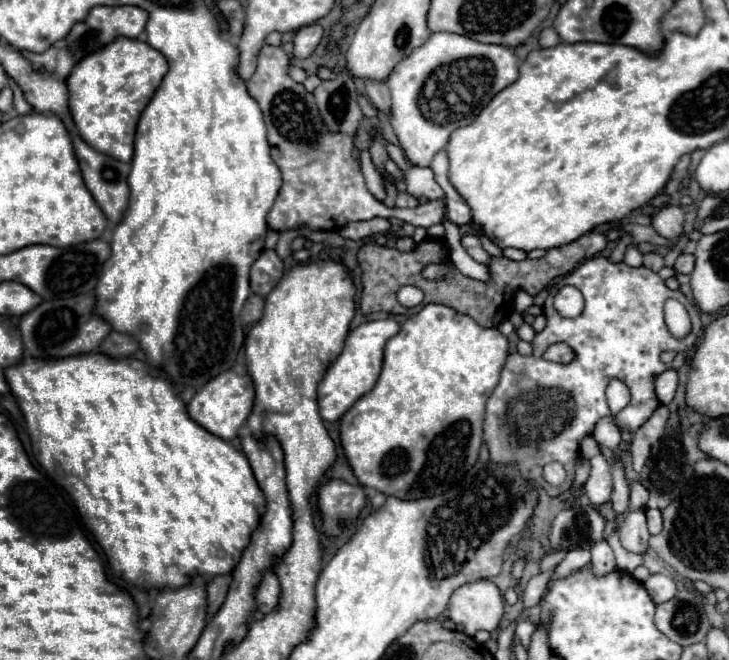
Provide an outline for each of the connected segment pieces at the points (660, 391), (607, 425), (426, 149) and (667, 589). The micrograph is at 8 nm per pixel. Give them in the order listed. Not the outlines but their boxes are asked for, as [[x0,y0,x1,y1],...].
[[655,370,677,404],[593,416,621,450],[387,32,517,166],[643,574,677,604]]

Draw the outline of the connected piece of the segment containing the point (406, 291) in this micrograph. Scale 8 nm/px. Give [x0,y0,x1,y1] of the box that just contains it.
[397,286,423,308]

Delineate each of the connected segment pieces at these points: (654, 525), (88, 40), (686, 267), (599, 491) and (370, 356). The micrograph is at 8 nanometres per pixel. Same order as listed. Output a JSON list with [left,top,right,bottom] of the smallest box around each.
[[645,508,661,534],[65,6,147,62],[675,254,695,274],[585,454,611,506],[317,318,401,422]]

